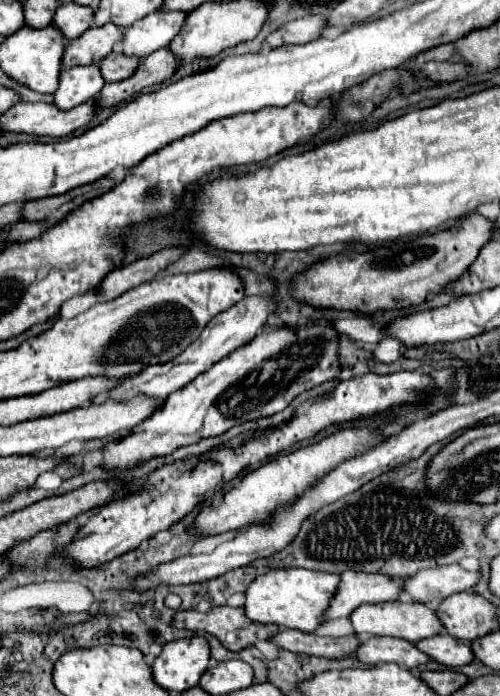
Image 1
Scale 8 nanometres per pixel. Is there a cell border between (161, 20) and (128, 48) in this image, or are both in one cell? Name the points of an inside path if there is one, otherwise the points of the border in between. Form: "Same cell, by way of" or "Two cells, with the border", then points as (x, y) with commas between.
Same cell, by way of (158, 30)

